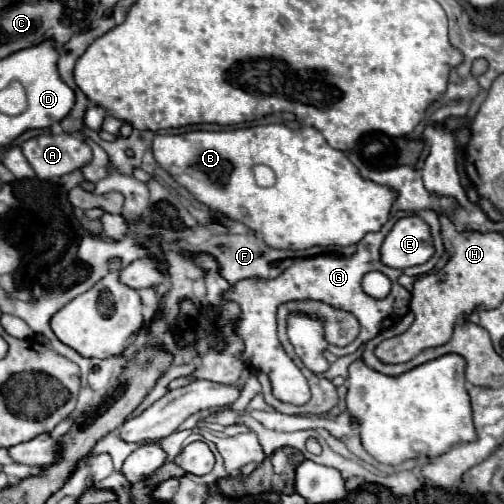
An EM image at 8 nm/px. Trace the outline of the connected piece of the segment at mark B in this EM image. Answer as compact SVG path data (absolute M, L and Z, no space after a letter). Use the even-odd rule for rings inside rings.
M283 123L257 125L231 131L191 131L181 135L155 135L153 155L175 183L185 187L197 201L211 211L227 215L247 225L257 239L269 243L273 249L309 249L322 245L345 247L359 243L365 233L379 231L389 217L395 201L395 191L365 181L357 167L345 157L343 151L329 147L323 135L313 127L289 129ZM255 165L267 165L275 173L273 187L259 187L253 175Z

